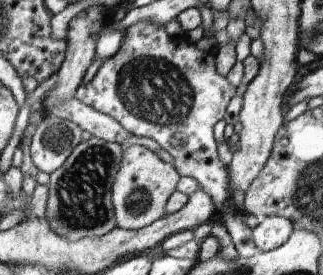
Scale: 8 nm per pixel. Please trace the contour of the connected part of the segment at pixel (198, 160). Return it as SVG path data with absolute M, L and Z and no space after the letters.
M139 21L128 26L124 32L124 41L119 50L104 60L93 80L88 84L81 83L75 97L83 104L92 106L99 112L116 120L122 127L133 135L152 138L173 156L175 168L182 177L197 179L201 188L211 197L216 210L221 214L224 226L235 244L239 257L247 258L261 252L252 237L252 228L245 223L245 213L235 212L229 204L229 177L227 166L217 156L217 144L213 140L213 128L225 116L225 108L229 100L235 96L235 88L215 70L215 56L199 50L197 46L181 40L175 44L165 27L151 21Z

